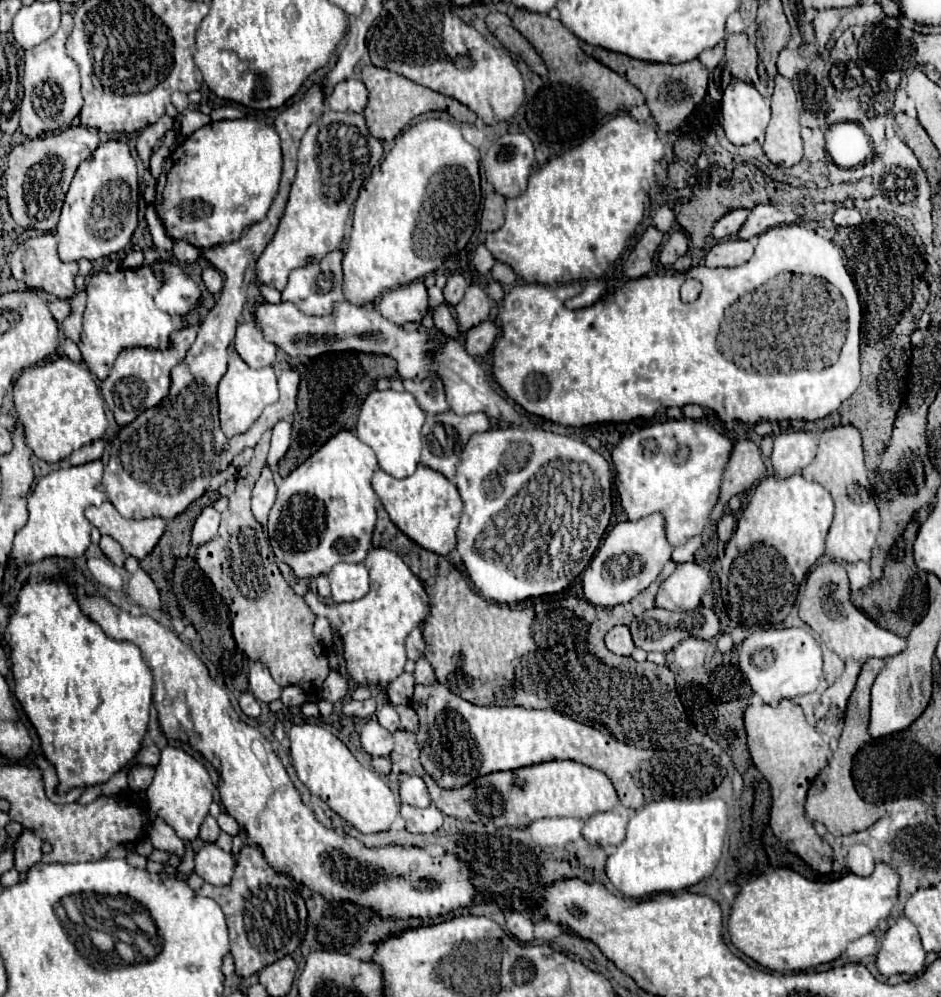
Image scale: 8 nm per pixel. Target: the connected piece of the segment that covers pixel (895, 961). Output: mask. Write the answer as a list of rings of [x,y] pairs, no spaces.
[[[903,916],[885,934],[879,954],[877,968],[887,978],[893,974],[921,974],[925,970],[925,950],[917,928]]]

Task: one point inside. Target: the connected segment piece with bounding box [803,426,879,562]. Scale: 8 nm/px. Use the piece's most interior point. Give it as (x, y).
(838, 466)

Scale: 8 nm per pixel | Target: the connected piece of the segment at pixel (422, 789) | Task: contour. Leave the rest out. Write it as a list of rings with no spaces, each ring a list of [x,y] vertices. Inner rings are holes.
[[[403,776],[403,780],[401,780],[401,802],[411,804],[411,806],[419,806],[419,808],[427,808],[431,804],[429,790],[419,776]]]

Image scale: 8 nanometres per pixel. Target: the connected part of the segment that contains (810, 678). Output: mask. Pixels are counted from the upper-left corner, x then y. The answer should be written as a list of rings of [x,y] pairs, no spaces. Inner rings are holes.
[[[803,628],[757,630],[739,646],[739,668],[753,692],[757,692],[765,704],[777,706],[783,698],[809,694],[819,688],[821,648]]]

